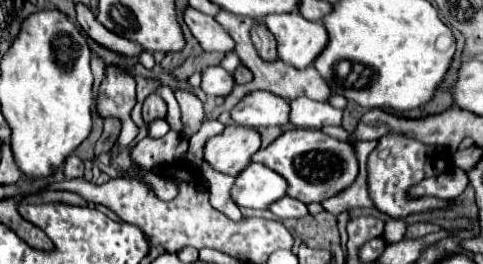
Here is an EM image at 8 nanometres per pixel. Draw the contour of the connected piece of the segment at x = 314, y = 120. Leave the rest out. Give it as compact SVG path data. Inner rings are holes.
M296 97L288 101L290 105L290 123L294 127L304 129L320 129L324 125L340 125L342 123L342 111L320 101L312 101L306 97Z

